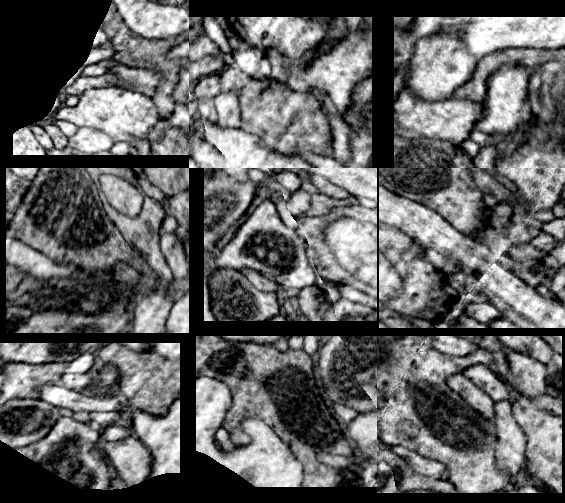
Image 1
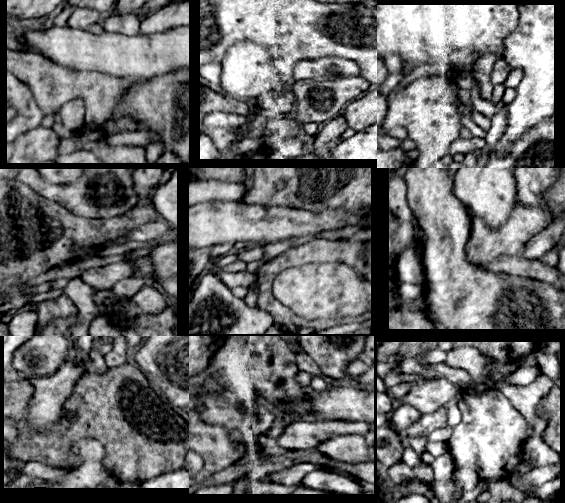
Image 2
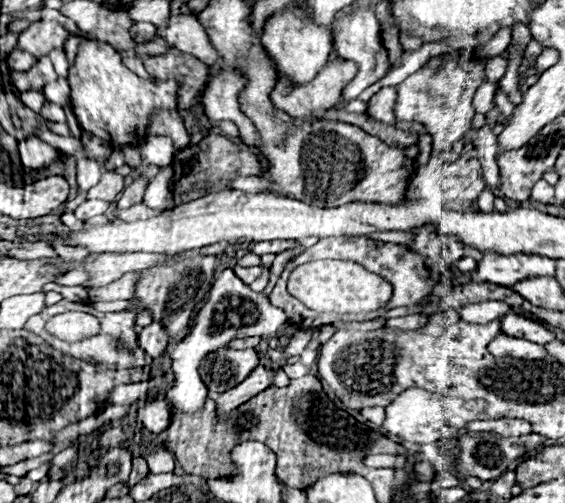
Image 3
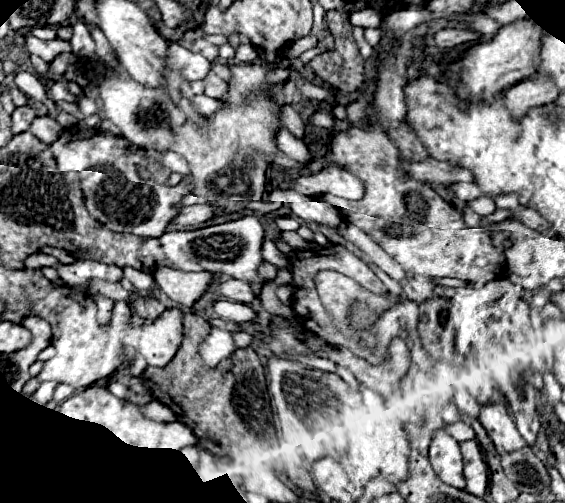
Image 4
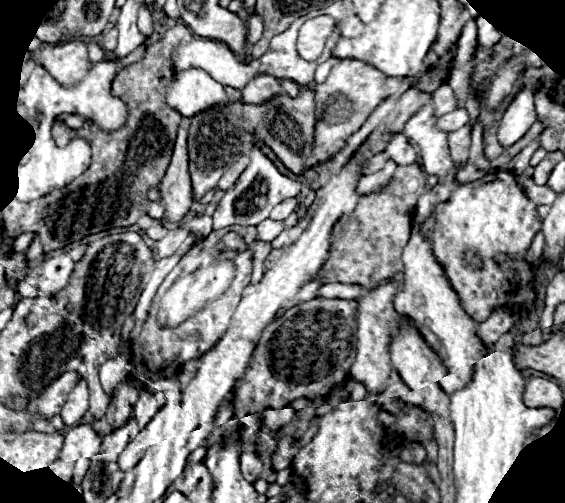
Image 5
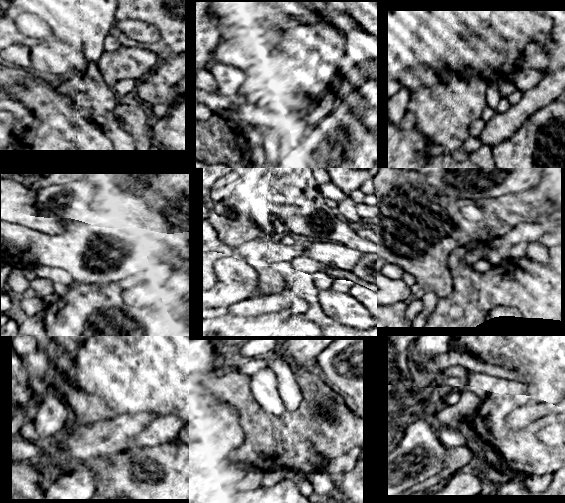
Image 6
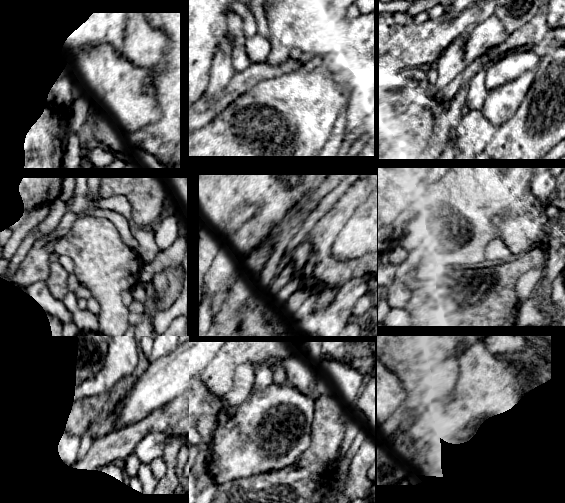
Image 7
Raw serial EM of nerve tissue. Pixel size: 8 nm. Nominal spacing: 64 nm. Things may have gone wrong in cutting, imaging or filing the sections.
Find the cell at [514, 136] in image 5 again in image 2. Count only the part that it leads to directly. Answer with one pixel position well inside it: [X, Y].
[401, 473]

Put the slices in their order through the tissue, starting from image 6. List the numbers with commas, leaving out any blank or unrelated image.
6, 4, 7, 2, 3, 1, 5

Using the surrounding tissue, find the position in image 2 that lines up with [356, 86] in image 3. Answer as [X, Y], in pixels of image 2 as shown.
[542, 239]

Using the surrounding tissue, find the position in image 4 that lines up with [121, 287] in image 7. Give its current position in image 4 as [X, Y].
[251, 32]

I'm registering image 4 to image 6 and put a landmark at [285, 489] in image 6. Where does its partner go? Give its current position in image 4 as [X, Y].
[168, 431]

